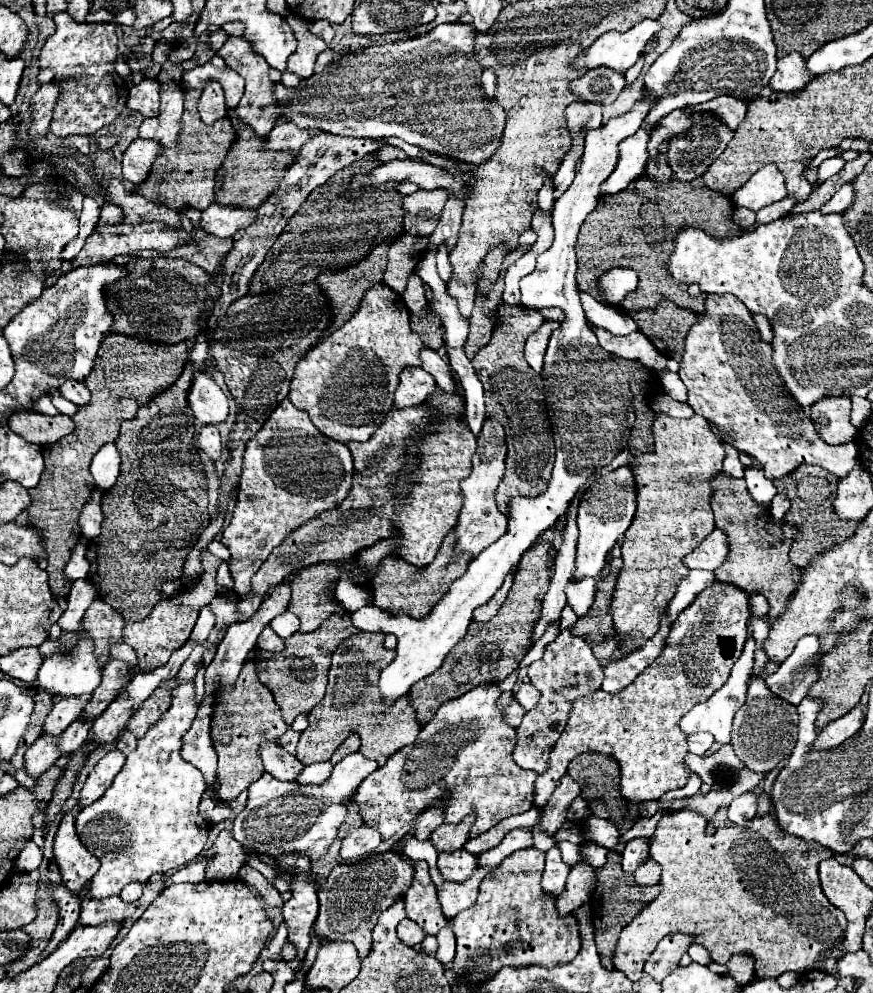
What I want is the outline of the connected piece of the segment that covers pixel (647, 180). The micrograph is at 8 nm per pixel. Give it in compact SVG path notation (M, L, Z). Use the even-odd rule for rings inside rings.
M643 175L643 177L637 177L635 181L629 183L627 189L623 189L621 193L617 195L603 195L599 197L599 203L597 207L587 215L587 221L581 225L581 231L579 231L579 239L577 239L577 245L575 245L575 251L577 255L578 267L576 273L576 281L579 281L579 289L581 291L587 291L591 293L597 301L597 277L599 273L603 273L605 269L613 267L613 265L619 265L619 267L631 267L637 271L639 275L639 285L633 293L629 293L623 301L623 311L631 313L631 311L639 311L639 309L649 309L649 307L655 307L659 303L659 299L667 297L671 299L675 305L679 307L685 307L685 309L691 309L695 313L703 313L703 299L705 299L705 293L701 293L699 297L691 297L687 293L687 285L685 283L679 283L679 281L673 281L673 277L667 273L667 269L663 267L663 261L669 257L673 245L671 245L671 237L677 229L681 227L699 227L703 229L707 235L715 235L717 239L725 237L727 233L729 235L741 235L741 227L735 225L731 221L731 199L725 197L725 195L719 195L711 189L707 189L703 185L701 179L695 179L695 181L677 181L677 179L671 179L663 185L663 191L659 191L659 183L657 181L651 181L651 177Z

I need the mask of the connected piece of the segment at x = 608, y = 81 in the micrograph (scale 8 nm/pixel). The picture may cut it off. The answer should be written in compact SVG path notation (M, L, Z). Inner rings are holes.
M607 67L589 69L587 73L583 73L583 77L577 77L569 85L571 93L575 93L577 97L601 105L615 101L623 87L625 87L625 77Z

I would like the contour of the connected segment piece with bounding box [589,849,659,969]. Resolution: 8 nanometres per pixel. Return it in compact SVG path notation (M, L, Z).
M613 849L607 853L607 863L603 867L595 869L595 875L597 875L597 883L595 883L595 897L597 899L589 901L591 903L591 919L593 919L593 927L595 927L595 945L601 955L603 967L613 969L611 955L613 955L613 949L615 949L615 943L619 939L621 929L639 913L639 909L645 903L649 903L653 897L659 895L659 885L655 885L655 887L635 885L633 873L625 873L621 869L621 855Z

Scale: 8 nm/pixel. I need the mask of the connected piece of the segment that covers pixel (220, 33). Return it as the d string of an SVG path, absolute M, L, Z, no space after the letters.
M217 29L217 31L213 31L213 33L209 33L209 47L213 49L213 51L219 51L221 47L223 47L223 43L227 41L227 33L223 31L223 29Z

